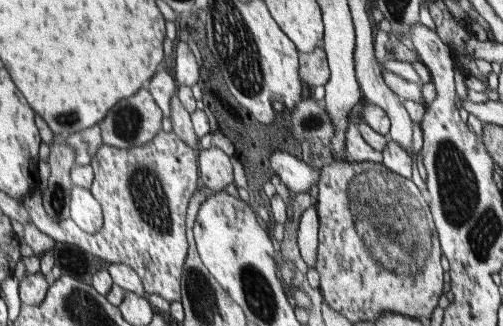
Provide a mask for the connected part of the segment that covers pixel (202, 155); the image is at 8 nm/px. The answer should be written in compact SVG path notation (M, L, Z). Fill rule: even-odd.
M216 146L198 150L198 172L202 176L204 188L212 192L220 192L224 186L234 182L228 154Z

